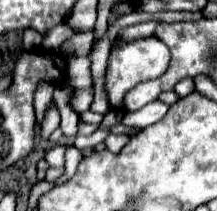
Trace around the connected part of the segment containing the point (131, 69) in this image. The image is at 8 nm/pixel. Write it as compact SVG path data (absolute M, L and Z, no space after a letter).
M154 36L148 38L140 38L136 42L124 44L120 50L114 50L108 62L108 72L106 72L106 90L108 90L108 98L114 110L122 108L122 98L124 94L134 88L136 84L148 80L148 78L158 78L166 72L170 62L170 52L166 48L166 44L162 44L160 40L156 40Z

